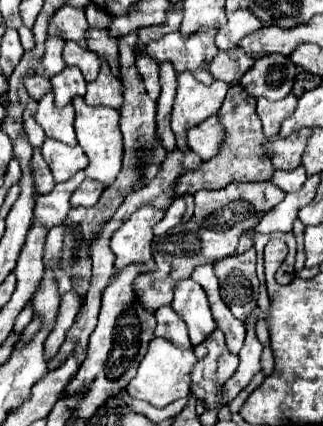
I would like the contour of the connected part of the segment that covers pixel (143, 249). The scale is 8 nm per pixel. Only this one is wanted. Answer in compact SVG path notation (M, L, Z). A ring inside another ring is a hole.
M145 205L137 209L111 237L111 249L115 253L115 269L123 269L127 263L141 263L145 271L155 269L151 243L153 225L161 221L165 211Z

